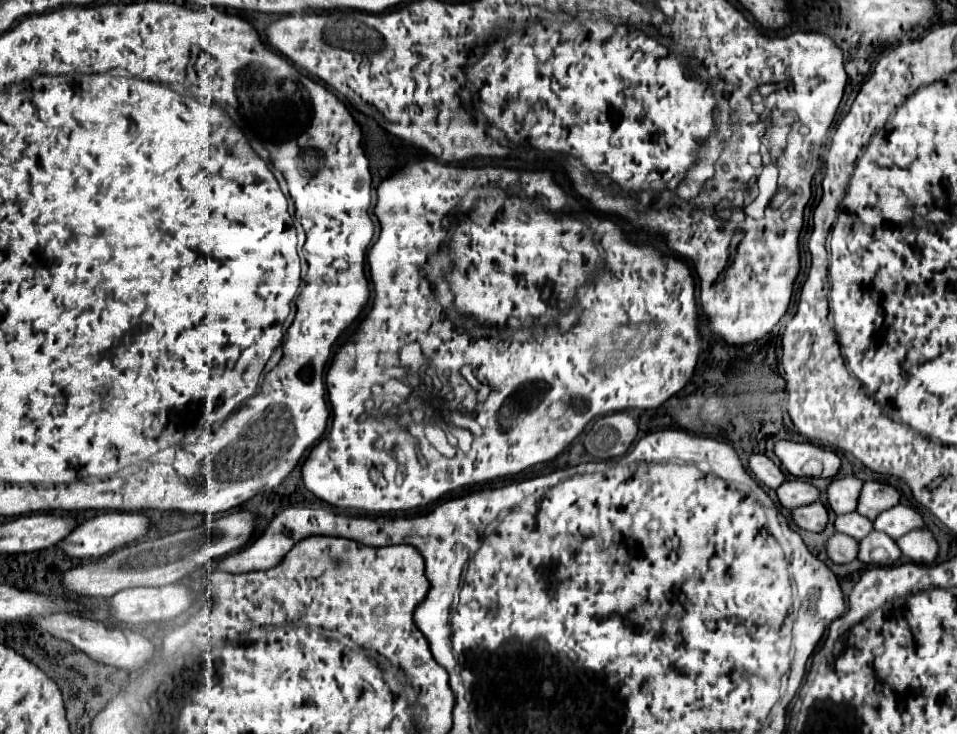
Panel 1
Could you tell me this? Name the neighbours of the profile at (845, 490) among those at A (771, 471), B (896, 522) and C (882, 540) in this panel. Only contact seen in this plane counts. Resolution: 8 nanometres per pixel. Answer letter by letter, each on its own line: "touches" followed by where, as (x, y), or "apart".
A: apart
B: apart
C: apart

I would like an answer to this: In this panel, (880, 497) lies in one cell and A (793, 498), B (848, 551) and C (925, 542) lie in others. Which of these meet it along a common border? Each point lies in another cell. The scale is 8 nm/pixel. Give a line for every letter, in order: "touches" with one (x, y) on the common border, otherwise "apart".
A: apart
B: apart
C: apart

